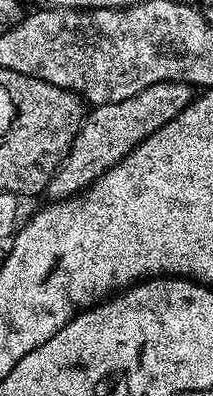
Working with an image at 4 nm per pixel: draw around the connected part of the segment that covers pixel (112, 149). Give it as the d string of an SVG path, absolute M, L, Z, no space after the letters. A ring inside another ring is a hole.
M163 81L159 85L147 85L135 97L127 101L115 101L102 107L93 107L81 123L79 133L66 153L61 167L53 174L47 188L50 200L68 199L81 194L107 169L111 169L123 157L127 157L151 133L155 133L167 121L179 117L188 103L193 102L195 91L190 84L179 81Z

